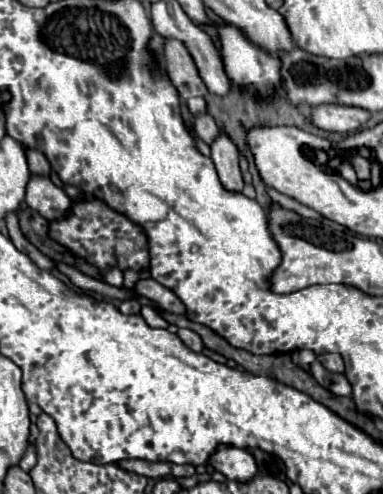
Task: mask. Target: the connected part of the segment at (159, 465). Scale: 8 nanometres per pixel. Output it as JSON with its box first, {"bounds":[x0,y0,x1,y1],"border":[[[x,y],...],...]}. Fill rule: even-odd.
{"bounds":[116,460,196,478],"border":[[[122,460],[116,462],[120,468],[136,472],[146,478],[184,478],[184,476],[194,476],[196,470],[194,466],[178,466],[170,462],[146,462],[146,460]]]}

